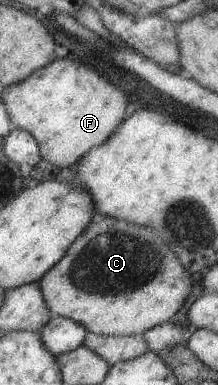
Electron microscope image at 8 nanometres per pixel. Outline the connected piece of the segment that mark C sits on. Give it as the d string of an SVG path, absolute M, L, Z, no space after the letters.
M95 212L65 256L40 278L39 284L52 317L74 320L89 333L118 337L142 335L158 324L171 322L191 292L191 274L151 228Z

